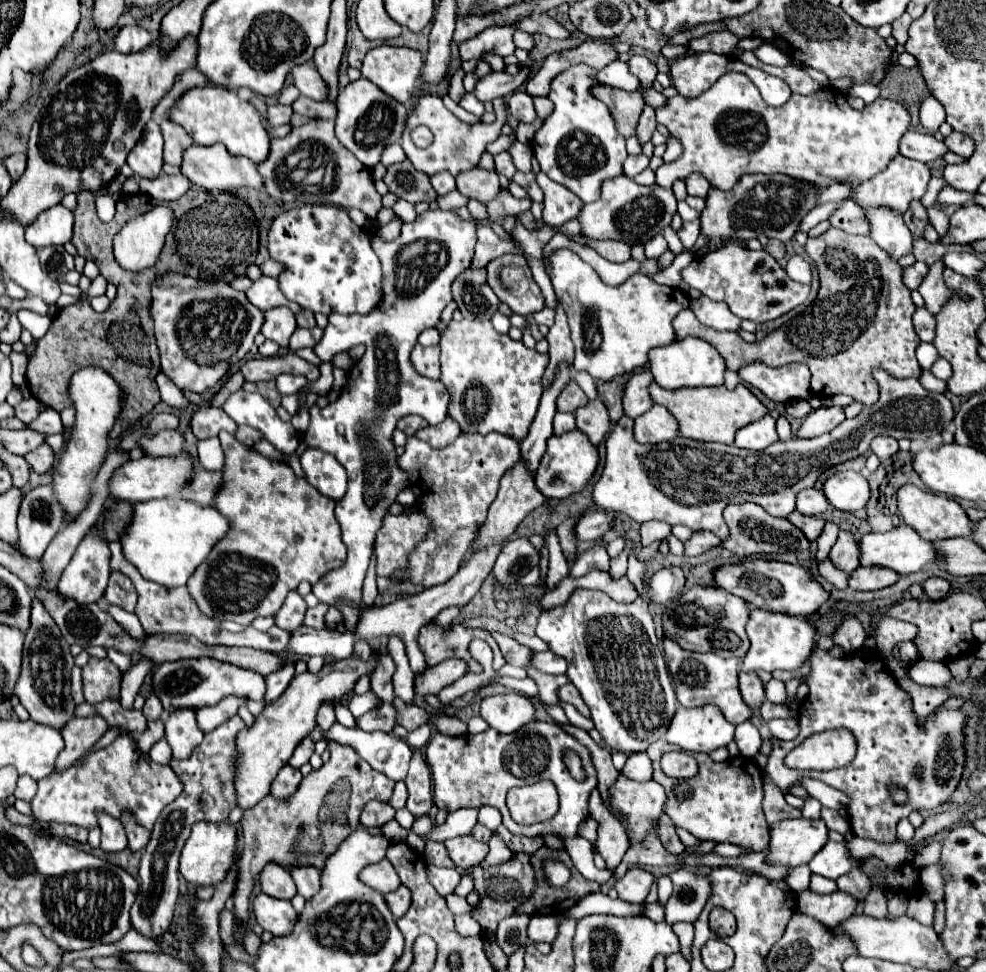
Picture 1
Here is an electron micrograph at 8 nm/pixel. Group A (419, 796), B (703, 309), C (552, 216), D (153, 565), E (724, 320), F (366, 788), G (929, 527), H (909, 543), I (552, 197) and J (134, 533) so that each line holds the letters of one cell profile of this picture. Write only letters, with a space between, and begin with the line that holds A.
A
B E
C I
D J
F
G
H

